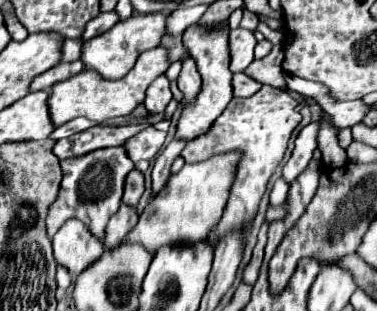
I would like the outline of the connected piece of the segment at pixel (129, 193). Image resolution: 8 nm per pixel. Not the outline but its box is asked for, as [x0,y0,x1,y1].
[123,169,145,207]

